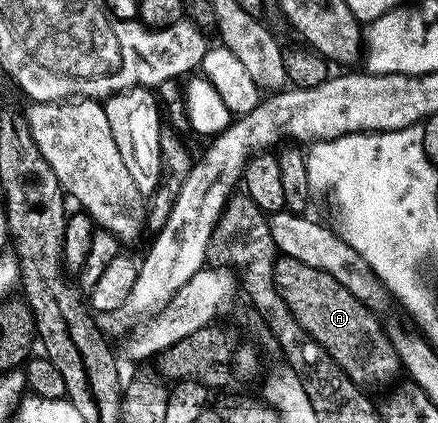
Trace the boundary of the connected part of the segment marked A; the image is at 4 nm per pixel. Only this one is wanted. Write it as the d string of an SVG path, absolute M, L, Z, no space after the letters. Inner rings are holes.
M279 257L274 264L274 283L292 316L326 350L328 356L341 366L342 371L363 388L393 383L400 374L398 353L394 350L391 335L382 331L379 315L365 306L340 280L320 272L320 268L308 268L295 258Z

